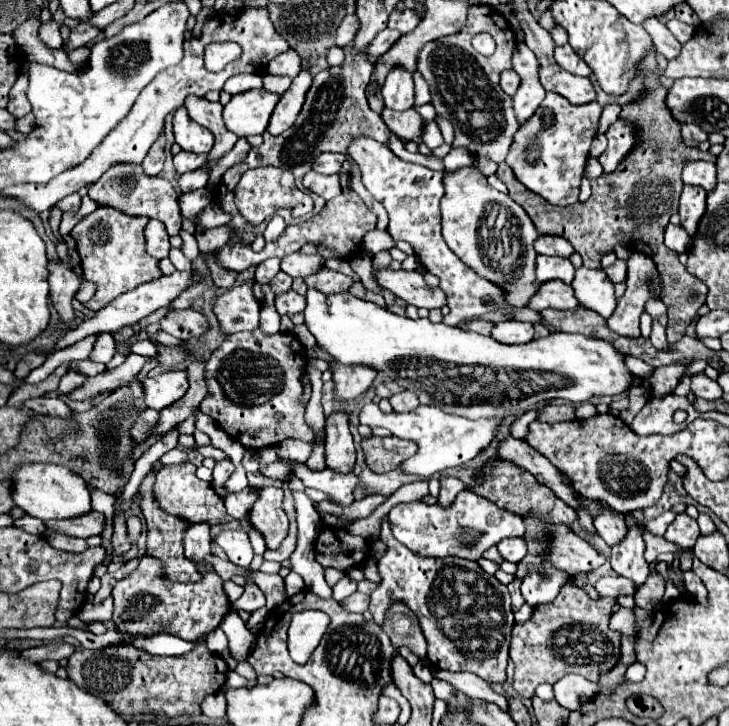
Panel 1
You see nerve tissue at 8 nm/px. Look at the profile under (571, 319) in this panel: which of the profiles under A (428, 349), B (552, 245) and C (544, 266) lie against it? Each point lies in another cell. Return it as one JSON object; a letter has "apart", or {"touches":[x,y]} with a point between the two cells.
{"A":{"touches":[585,335]},"B":"apart","C":"apart"}

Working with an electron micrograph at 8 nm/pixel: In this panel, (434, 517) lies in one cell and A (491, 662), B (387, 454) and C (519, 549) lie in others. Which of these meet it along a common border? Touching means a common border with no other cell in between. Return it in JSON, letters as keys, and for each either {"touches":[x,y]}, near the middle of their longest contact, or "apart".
{"A":{"touches":[421,554]},"B":"apart","C":{"touches":[508,537]}}

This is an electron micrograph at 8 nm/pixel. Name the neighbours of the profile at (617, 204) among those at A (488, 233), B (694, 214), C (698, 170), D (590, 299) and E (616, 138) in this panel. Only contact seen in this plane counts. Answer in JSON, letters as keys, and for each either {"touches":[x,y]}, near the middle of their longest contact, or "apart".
{"A":{"touches":[525,211]},"B":{"touches":[679,198]},"C":{"touches":[691,160]},"D":{"touches":[592,267]},"E":{"touches":[633,146]}}

